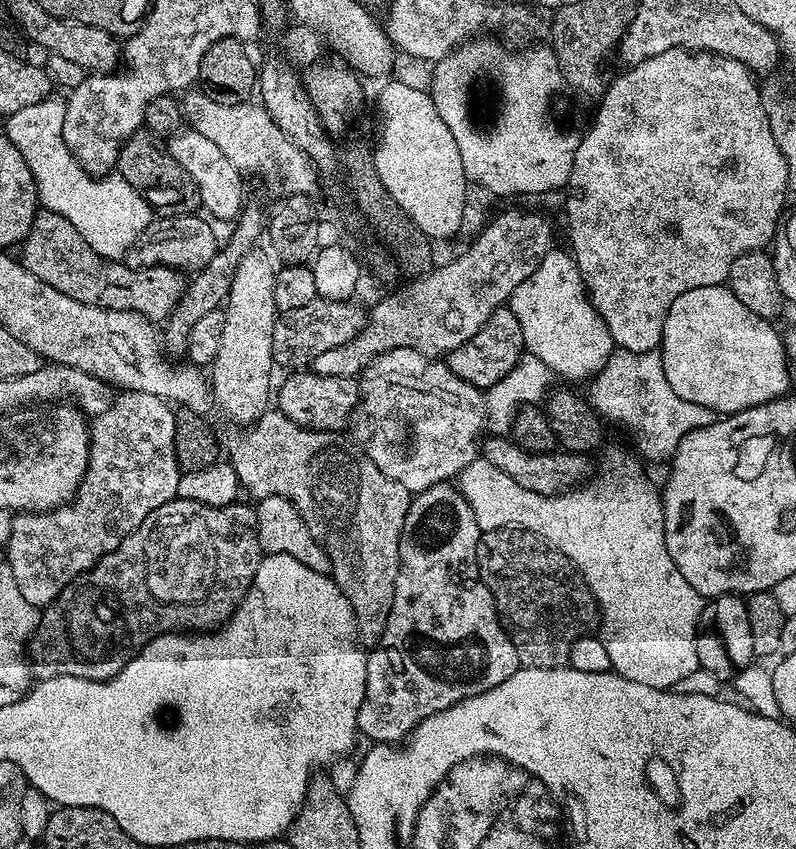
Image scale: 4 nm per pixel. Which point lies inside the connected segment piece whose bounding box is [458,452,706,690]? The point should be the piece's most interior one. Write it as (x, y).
(612, 531)

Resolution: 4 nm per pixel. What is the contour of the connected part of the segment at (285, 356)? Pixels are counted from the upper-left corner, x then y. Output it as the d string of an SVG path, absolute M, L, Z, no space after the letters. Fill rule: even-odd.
M355 299L321 300L306 302L306 306L298 310L283 313L282 322L277 323L272 339L272 359L284 370L300 370L311 365L318 354L326 354L326 350L334 350L334 346L346 346L350 338L357 336L364 328L365 309L356 305Z

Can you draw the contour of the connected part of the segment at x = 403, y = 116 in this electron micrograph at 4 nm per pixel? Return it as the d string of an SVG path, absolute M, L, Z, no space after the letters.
M389 79L380 92L376 104L380 107L380 137L372 148L374 166L378 166L378 178L386 185L386 190L406 210L406 214L433 241L448 240L464 224L464 207L468 204L470 181L466 170L462 170L462 157L458 154L458 145L454 143L454 134L442 122L434 98L423 87L415 88L404 80Z

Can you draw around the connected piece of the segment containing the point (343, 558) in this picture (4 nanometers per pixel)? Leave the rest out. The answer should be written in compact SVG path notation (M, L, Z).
M278 410L263 412L247 430L237 432L240 433L237 436L230 437L228 444L226 440L226 456L231 463L232 469L236 472L236 477L240 480L241 489L245 493L249 492L253 498L281 496L296 507L302 522L306 522L310 534L314 534L314 538L326 550L326 554L330 558L330 566L332 567L330 575L342 590L342 594L350 602L352 612L356 616L356 633L361 645L368 650L375 648L386 630L386 622L390 618L390 610L394 602L394 582L398 578L398 566L400 565L400 535L402 534L402 526L406 522L406 510L412 501L412 496L406 490L406 486L394 482L394 478L386 478L386 474L382 474L382 470L378 470L378 466L374 466L374 462L370 462L368 455L361 448L357 448L347 435L341 434L339 431L319 432L313 428L303 428L298 426L298 422L290 422L290 418L283 416Z

